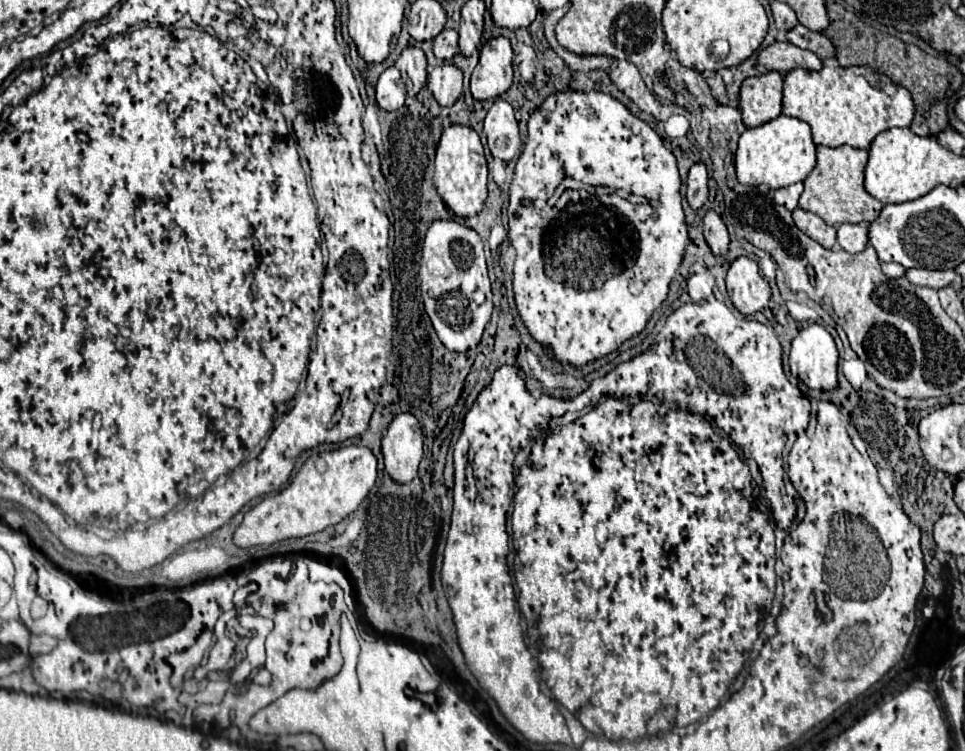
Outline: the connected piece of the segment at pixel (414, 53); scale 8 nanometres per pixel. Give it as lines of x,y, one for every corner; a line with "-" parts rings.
410,45
400,53
396,61
396,69
402,73
402,81
406,83
410,95
416,95
426,85
426,77
428,77
426,67
428,63
422,49

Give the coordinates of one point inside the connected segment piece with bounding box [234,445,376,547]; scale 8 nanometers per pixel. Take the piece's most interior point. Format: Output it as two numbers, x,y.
329,486

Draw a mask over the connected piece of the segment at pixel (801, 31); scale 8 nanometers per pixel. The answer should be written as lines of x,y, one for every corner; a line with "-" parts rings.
796,25
792,31
788,31
788,41
800,49
808,49
808,51
816,53
822,61
836,57
836,49
834,49
832,41
828,37
824,37
822,33
806,29
804,25

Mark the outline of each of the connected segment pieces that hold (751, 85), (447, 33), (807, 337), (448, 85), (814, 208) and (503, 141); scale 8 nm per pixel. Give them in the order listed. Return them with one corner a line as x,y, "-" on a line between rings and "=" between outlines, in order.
768,71
764,75
744,79
740,87
740,111
746,127
758,127
782,113
784,75
=
444,29
436,39
434,39
434,55
438,59
450,61
454,53
458,51
458,33
454,29
=
808,325
792,341
790,369
808,389
830,391
836,381
838,349
832,335
820,325
=
448,63
434,67
428,77
428,89
434,93
434,99
440,105
454,105
462,95
462,71
456,65
=
818,145
818,163
814,171
804,181
804,193
800,195
800,207
816,213
828,225
842,223
872,223
882,211
882,203
866,193
864,189
864,169
868,163
868,151
842,145
836,149
=
496,99
484,119
484,133
488,137
490,153
502,161
510,161
520,149
518,123
508,101

